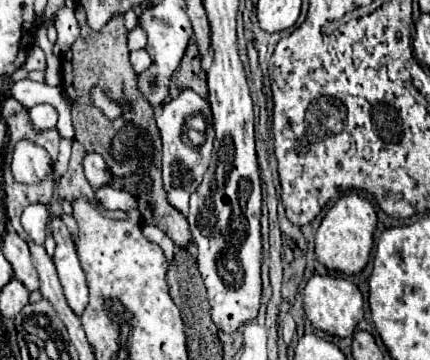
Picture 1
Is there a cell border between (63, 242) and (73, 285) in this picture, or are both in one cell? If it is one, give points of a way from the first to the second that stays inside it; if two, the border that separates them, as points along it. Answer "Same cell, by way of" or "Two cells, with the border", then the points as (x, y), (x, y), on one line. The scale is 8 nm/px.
Same cell, by way of (71, 263)

